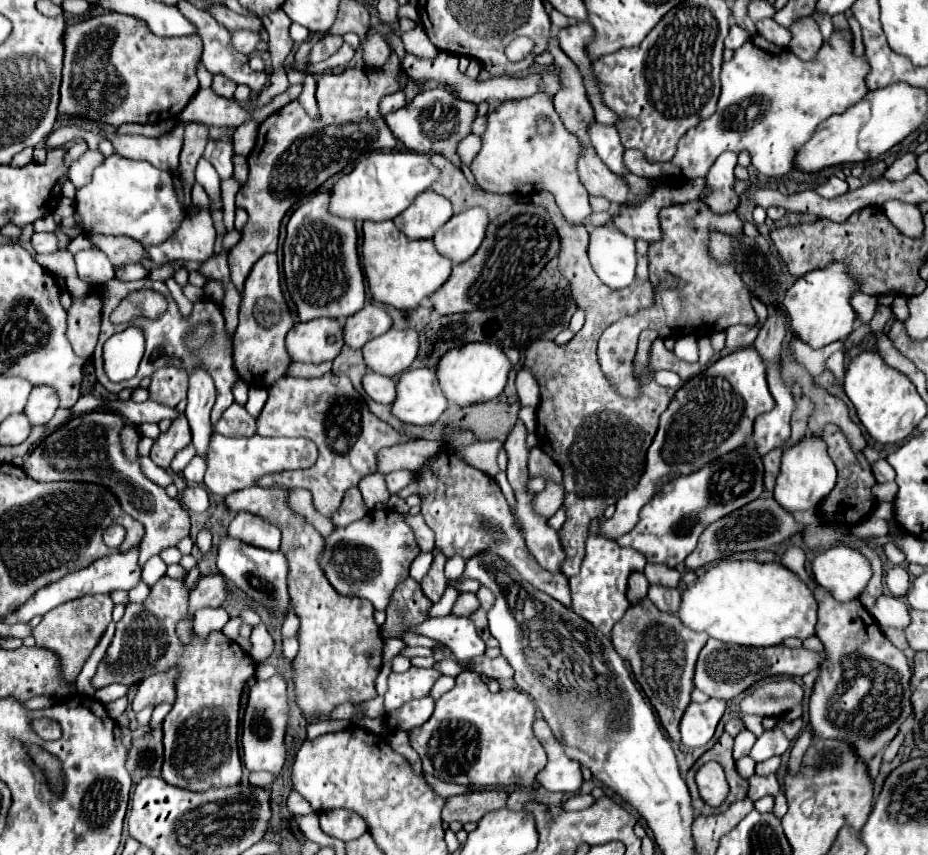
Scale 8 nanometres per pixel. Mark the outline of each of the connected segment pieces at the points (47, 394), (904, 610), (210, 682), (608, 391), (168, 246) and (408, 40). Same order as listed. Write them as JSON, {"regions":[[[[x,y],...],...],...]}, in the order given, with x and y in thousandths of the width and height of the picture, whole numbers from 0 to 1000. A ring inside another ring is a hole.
{"regions":[[[[37,453],[26,483],[30,485],[34,497],[47,497],[58,488],[58,481],[63,478],[63,462],[56,457],[56,453]]],[[[950,696],[944,708],[938,712],[940,722],[950,731],[950,733],[961,733],[961,736],[974,736],[981,729],[981,715],[978,708],[961,696]]],[[[177,673],[164,687],[155,705],[138,708],[134,722],[125,729],[125,743],[99,799],[103,806],[119,799],[140,804],[181,780],[194,780],[194,789],[190,792],[190,825],[175,846],[175,911],[194,923],[224,925],[228,920],[248,920],[259,916],[259,818],[265,799],[274,792],[276,775],[239,738],[228,738],[222,747],[211,745],[207,738],[207,750],[200,754],[194,752],[190,729],[194,729],[194,724],[203,724],[203,691],[205,689],[196,680]]],[[[578,226],[573,230],[573,237],[586,242],[591,251],[595,251],[595,261],[599,261],[599,270],[603,275],[601,317],[612,326],[616,350],[631,366],[629,382],[616,394],[614,401],[573,401],[565,413],[563,427],[565,432],[575,436],[584,462],[584,469],[578,478],[580,523],[591,530],[608,551],[610,612],[606,614],[601,626],[610,644],[606,670],[610,675],[616,675],[625,668],[625,658],[629,654],[634,614],[640,607],[649,607],[651,595],[664,588],[681,570],[685,570],[690,556],[694,553],[696,527],[709,504],[709,490],[726,467],[728,457],[713,453],[705,444],[705,434],[699,430],[703,398],[699,398],[699,420],[697,418],[697,422],[686,422],[685,418],[683,421],[683,436],[694,448],[694,464],[677,469],[657,453],[642,420],[642,401],[649,387],[662,375],[703,357],[705,338],[700,329],[692,329],[688,324],[683,326],[681,336],[672,338],[657,338],[655,333],[651,333],[638,317],[631,298],[634,270],[606,256],[606,249],[593,226]]],[[[210,214],[206,225],[207,240],[213,242],[211,249],[203,249],[200,256],[194,261],[192,270],[179,280],[177,284],[172,287],[166,287],[166,289],[157,289],[157,296],[159,301],[168,308],[168,310],[175,310],[175,308],[183,308],[188,303],[200,303],[200,305],[222,305],[228,296],[231,296],[231,280],[233,280],[233,270],[231,270],[231,263],[228,263],[228,256],[226,256],[226,233],[217,216]]],[[[453,27],[444,34],[444,36],[438,36],[438,39],[431,39],[433,48],[435,48],[435,55],[438,60],[446,62],[446,64],[453,64],[453,67],[468,67],[472,62],[472,57],[463,50],[463,46],[459,43],[457,34],[453,32]]]]}

